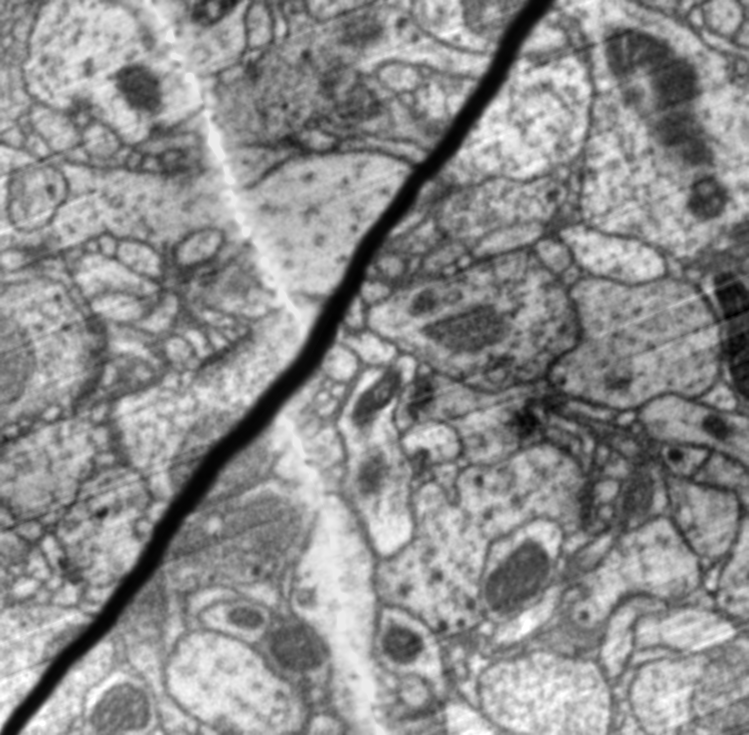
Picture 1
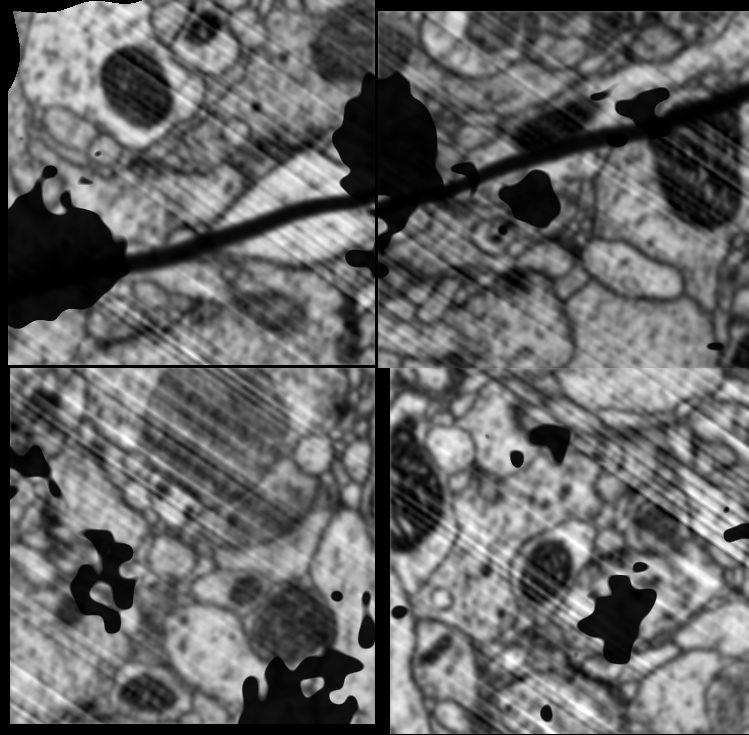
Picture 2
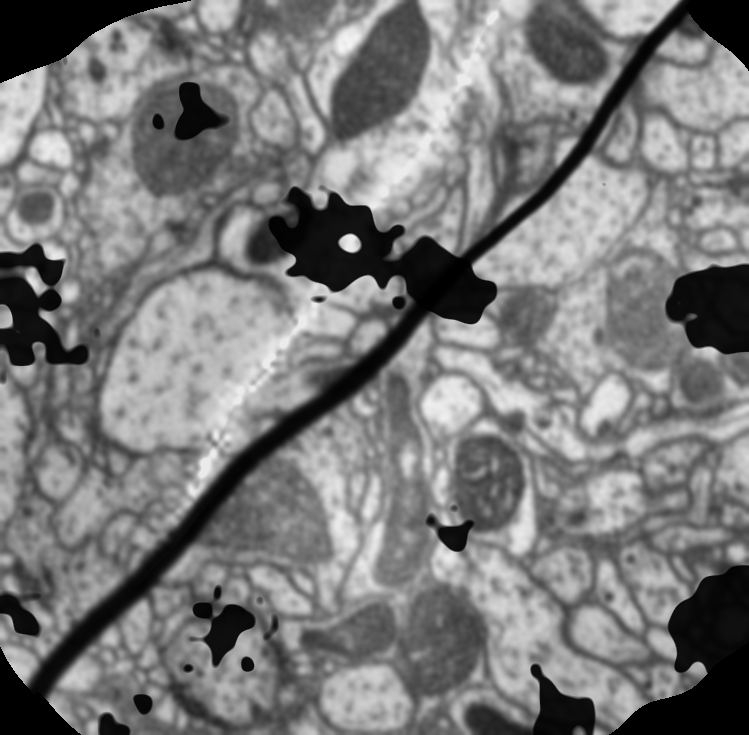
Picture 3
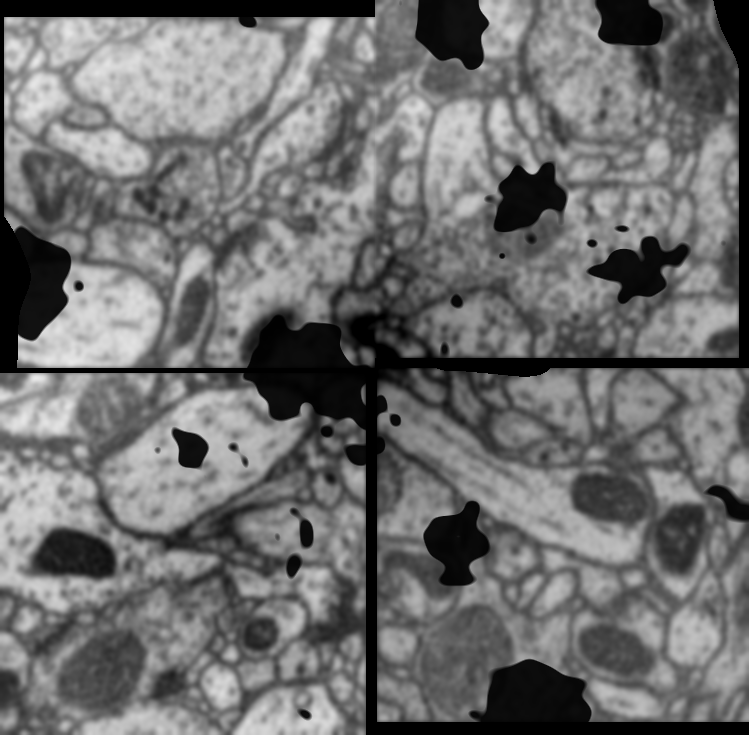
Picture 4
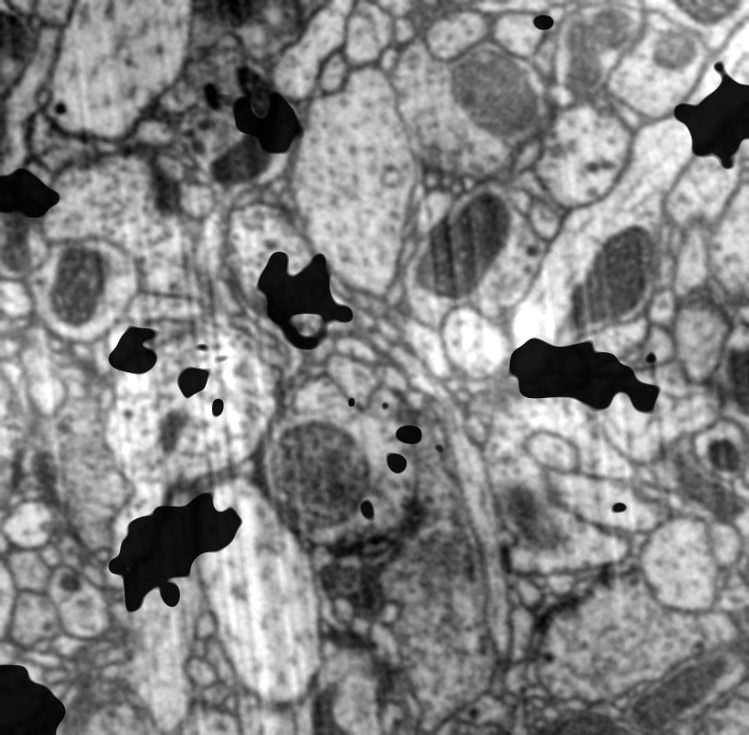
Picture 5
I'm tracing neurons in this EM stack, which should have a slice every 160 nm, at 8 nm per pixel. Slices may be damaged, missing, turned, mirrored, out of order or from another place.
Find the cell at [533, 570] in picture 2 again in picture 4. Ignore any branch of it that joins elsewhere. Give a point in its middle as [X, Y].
[561, 587]

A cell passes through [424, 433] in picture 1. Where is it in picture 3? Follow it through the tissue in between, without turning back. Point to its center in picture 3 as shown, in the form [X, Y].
[451, 402]

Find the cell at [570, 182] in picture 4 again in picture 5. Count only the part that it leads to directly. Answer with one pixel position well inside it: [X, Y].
[523, 620]

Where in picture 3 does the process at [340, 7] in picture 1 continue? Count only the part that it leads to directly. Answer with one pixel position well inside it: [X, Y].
[108, 60]

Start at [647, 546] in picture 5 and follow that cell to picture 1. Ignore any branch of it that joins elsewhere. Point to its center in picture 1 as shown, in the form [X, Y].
[225, 683]

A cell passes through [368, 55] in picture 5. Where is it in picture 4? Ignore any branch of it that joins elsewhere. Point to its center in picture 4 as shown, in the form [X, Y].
[44, 97]

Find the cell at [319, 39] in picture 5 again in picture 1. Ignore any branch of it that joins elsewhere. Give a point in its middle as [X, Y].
[628, 262]

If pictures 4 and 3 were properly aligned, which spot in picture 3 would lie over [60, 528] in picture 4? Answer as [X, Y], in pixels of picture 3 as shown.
[277, 271]

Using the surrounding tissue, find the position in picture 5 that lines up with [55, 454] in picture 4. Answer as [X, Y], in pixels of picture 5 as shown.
[282, 414]

